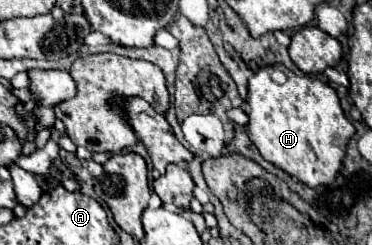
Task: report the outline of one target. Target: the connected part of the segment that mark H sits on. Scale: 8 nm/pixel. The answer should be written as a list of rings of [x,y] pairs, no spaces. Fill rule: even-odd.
[[[270,65],[260,69],[248,85],[248,135],[258,147],[260,155],[288,175],[298,177],[308,187],[330,185],[346,155],[346,145],[356,133],[346,119],[336,91],[320,79],[294,75],[284,65]],[[274,71],[286,75],[284,83],[272,79]]]

